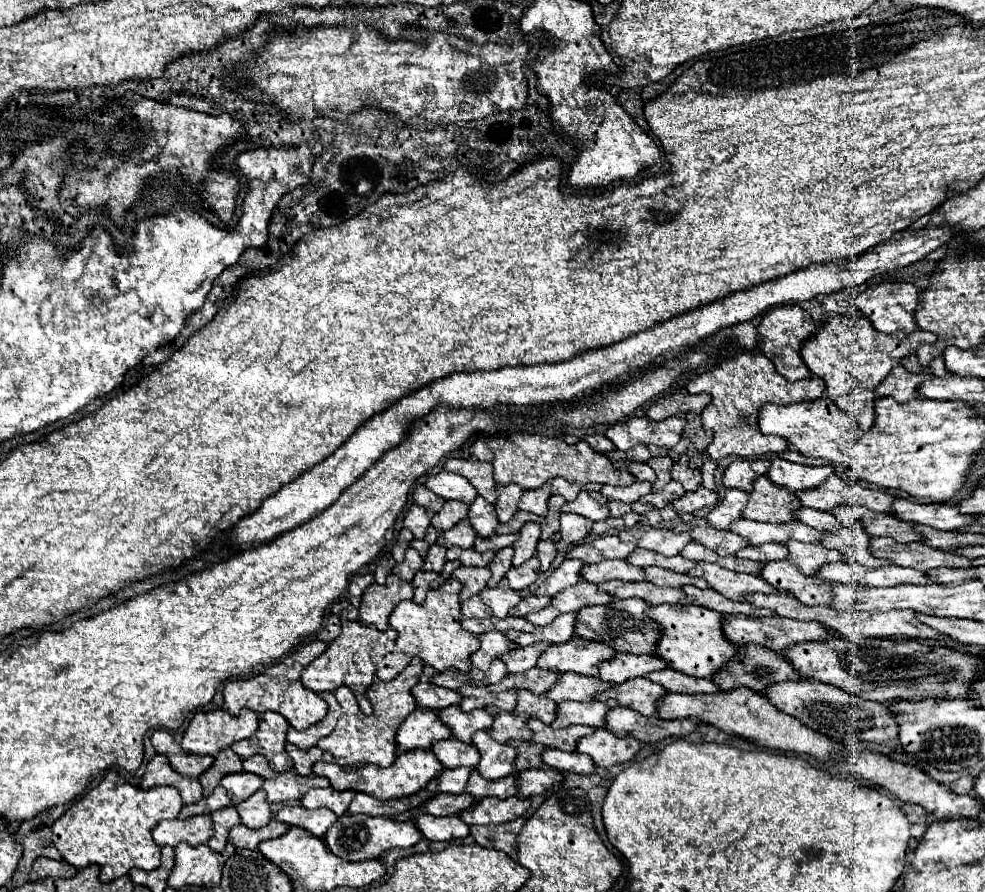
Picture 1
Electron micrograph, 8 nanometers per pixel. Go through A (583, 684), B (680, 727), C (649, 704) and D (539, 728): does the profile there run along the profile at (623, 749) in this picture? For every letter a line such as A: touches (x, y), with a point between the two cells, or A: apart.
A: apart
B: touches (625, 735)
C: apart
D: touches (584, 736)

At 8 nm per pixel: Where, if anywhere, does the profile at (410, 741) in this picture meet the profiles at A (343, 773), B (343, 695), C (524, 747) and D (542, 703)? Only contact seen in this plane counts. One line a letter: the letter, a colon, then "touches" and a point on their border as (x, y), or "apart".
A: touches (415, 748)
B: touches (399, 727)
C: apart
D: apart

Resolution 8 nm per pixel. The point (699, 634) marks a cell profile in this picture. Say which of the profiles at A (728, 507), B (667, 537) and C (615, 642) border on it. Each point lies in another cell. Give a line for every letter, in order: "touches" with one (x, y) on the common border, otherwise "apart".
A: apart
B: apart
C: touches (659, 624)

